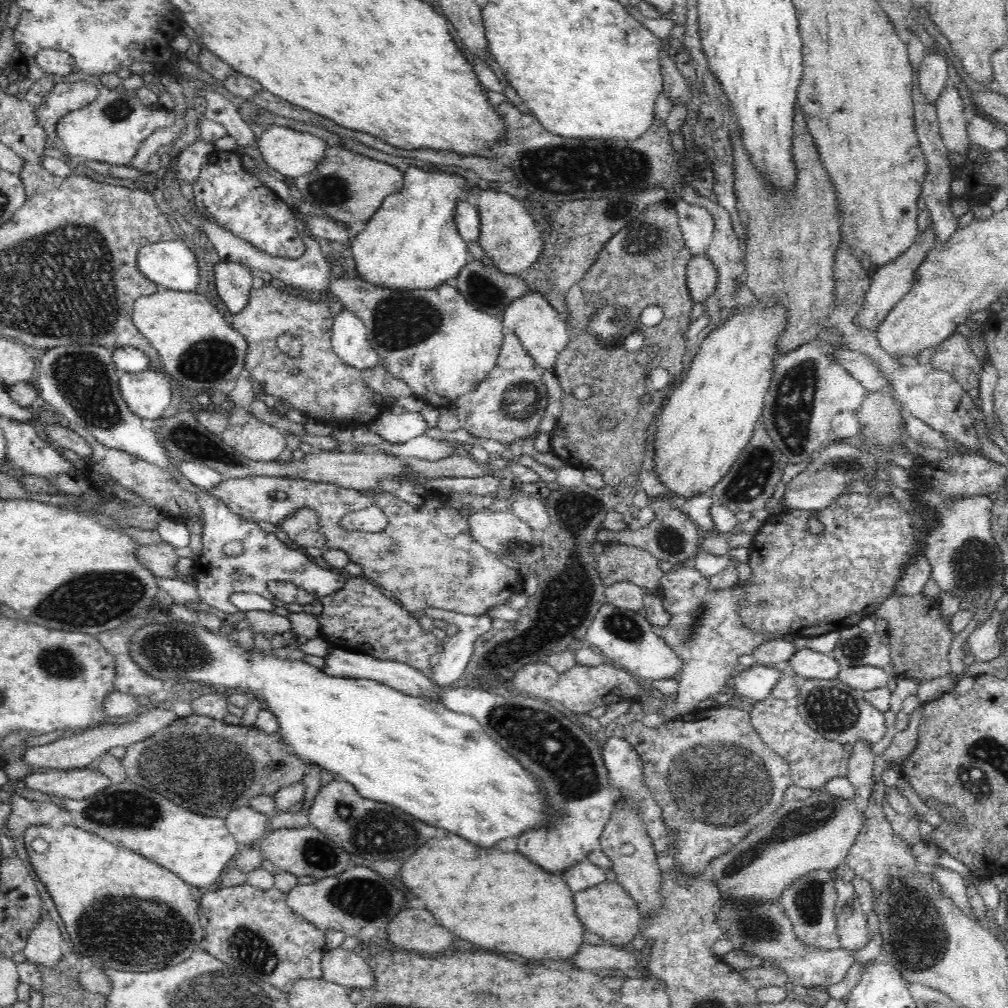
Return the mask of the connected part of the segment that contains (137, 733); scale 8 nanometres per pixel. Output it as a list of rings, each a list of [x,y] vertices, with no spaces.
[[[149,707],[138,713],[138,718],[129,723],[118,724],[109,721],[98,727],[87,729],[84,732],[66,734],[60,736],[55,741],[48,744],[32,746],[25,748],[22,753],[22,760],[28,766],[34,766],[36,769],[84,769],[85,767],[95,766],[96,761],[107,750],[114,746],[128,747],[131,744],[150,738],[155,732],[171,725],[178,717],[171,709],[170,711],[162,708]]]

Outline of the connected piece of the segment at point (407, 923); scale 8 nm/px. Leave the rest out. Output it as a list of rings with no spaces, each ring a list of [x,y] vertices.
[[[420,908],[402,910],[387,931],[389,946],[419,955],[444,952],[454,942],[454,936],[444,926],[438,926],[430,910]]]

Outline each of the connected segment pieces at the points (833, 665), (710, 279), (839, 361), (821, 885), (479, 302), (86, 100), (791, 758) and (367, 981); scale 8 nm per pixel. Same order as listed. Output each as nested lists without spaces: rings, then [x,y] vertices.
[[[804,647],[795,652],[789,664],[798,674],[799,679],[832,680],[837,678],[841,664],[827,654]]]
[[[707,256],[691,258],[685,278],[693,305],[706,302],[717,289],[718,273]]]
[[[839,348],[830,354],[830,361],[846,370],[846,373],[857,380],[868,393],[881,392],[882,388],[888,386],[887,380],[878,373],[872,361],[860,353]]]
[[[814,870],[796,878],[792,886],[782,890],[777,898],[785,914],[790,917],[798,938],[815,948],[838,950],[842,947],[838,937],[836,904],[838,904],[838,890],[836,889],[837,873],[828,870]]]
[[[473,258],[468,259],[455,277],[456,288],[472,306],[490,313],[500,320],[503,320],[503,312],[513,300],[530,291],[530,288],[526,286],[526,281],[519,274],[502,272],[494,264],[486,265],[481,260]]]
[[[91,82],[60,83],[52,88],[45,102],[42,102],[36,109],[36,119],[49,135],[46,140],[46,147],[61,146],[56,135],[56,121],[64,113],[71,110],[78,110],[89,105],[97,96],[98,89]]]
[[[772,696],[762,702],[755,702],[750,713],[750,722],[762,740],[788,763],[792,785],[823,790],[828,779],[847,774],[849,754],[842,743],[829,739],[806,723],[796,703]]]
[[[341,948],[328,951],[322,958],[322,978],[351,990],[374,988],[376,976],[366,959]]]

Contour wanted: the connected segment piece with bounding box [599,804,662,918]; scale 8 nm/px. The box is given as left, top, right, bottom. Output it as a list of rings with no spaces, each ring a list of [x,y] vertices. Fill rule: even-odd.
[[[615,804],[614,814],[600,836],[599,849],[611,860],[617,881],[640,905],[642,918],[661,907],[661,900],[659,900],[660,884],[662,884],[661,861],[655,855],[656,851],[652,839],[646,833],[646,827],[638,819],[638,811],[630,809],[629,806]]]

